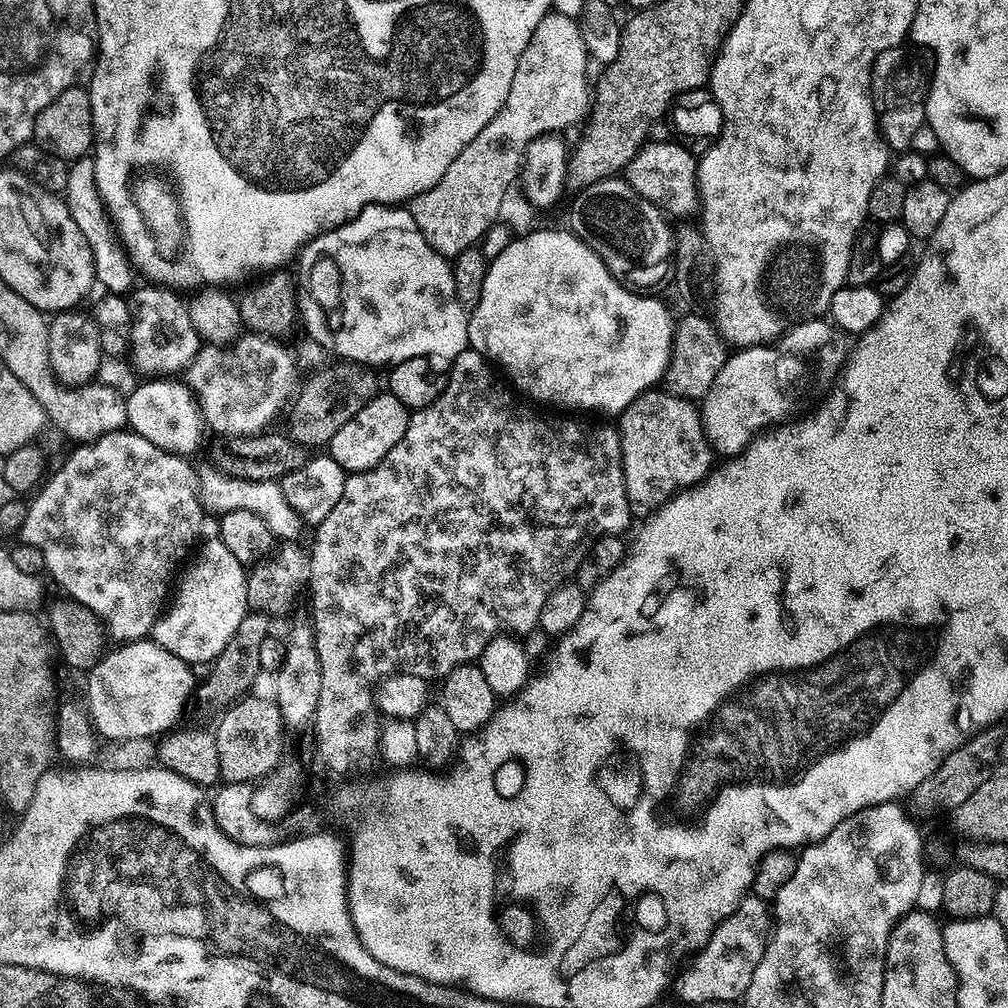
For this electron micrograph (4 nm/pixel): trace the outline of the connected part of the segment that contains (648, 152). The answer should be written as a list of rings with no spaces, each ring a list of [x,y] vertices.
[[[664,140],[652,143],[645,143],[637,156],[628,163],[628,185],[669,217],[688,216],[692,211],[697,211],[700,203],[700,189],[696,178],[697,157],[683,143],[667,144]]]

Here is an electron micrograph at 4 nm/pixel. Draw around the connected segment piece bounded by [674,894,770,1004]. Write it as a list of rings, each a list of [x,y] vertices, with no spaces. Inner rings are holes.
[[[753,894],[746,896],[743,900],[740,901],[740,904],[734,910],[734,914],[730,914],[729,916],[727,916],[726,919],[724,919],[724,921],[722,921],[722,923],[720,923],[720,925],[717,926],[716,929],[712,931],[712,937],[705,942],[704,947],[699,949],[699,951],[697,951],[695,955],[693,955],[691,959],[687,961],[687,963],[689,962],[688,969],[686,969],[685,972],[682,973],[681,976],[677,978],[677,980],[675,977],[674,988],[676,984],[677,998],[680,999],[681,1002],[684,1004],[724,1004],[727,1002],[727,1000],[738,999],[739,996],[740,996],[740,999],[747,997],[748,987],[750,986],[750,978],[754,978],[754,970],[758,970],[758,962],[762,958],[762,954],[764,953],[764,945],[766,941],[769,939],[769,936],[770,936],[769,905],[765,903],[763,899],[760,899],[759,897]]]

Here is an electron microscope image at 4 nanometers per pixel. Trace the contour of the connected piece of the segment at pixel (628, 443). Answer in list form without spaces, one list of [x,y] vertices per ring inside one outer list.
[[[649,390],[626,410],[619,413],[618,431],[622,446],[622,462],[624,463],[624,481],[628,503],[633,509],[648,508],[655,510],[662,504],[668,503],[672,497],[683,492],[685,488],[693,488],[698,481],[703,480],[713,471],[712,456],[714,449],[704,433],[704,421],[700,418],[700,408],[693,401],[683,400],[681,396],[673,396],[667,390]]]

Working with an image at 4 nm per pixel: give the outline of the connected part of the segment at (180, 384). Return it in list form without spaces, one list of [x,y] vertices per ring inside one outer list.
[[[148,378],[126,396],[128,406],[127,427],[133,432],[150,438],[159,448],[170,452],[192,454],[204,440],[205,425],[202,423],[200,406],[192,389],[180,378]]]

